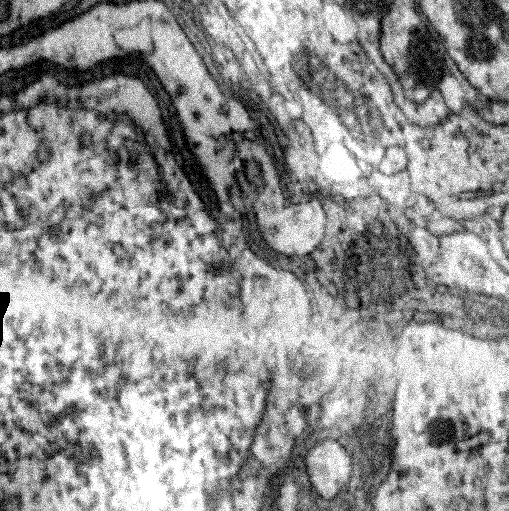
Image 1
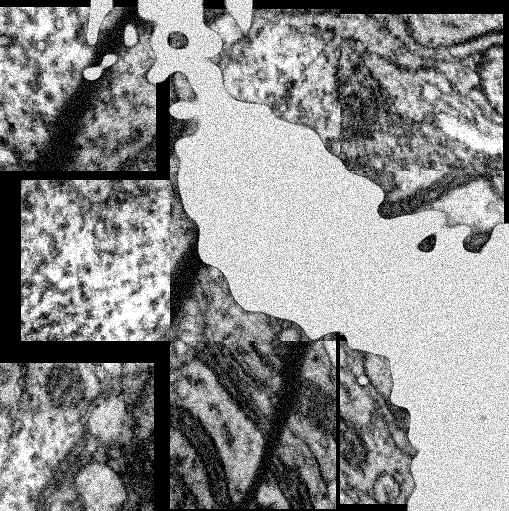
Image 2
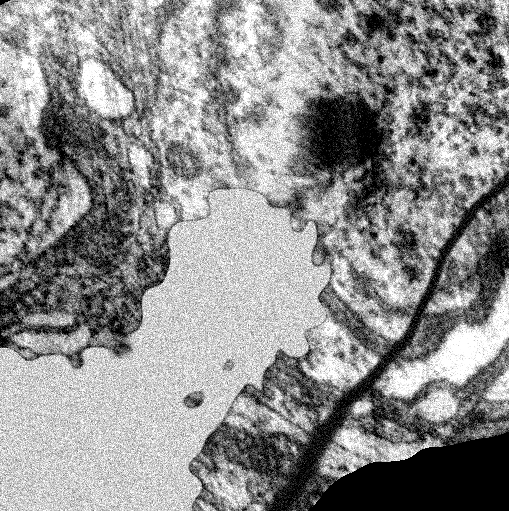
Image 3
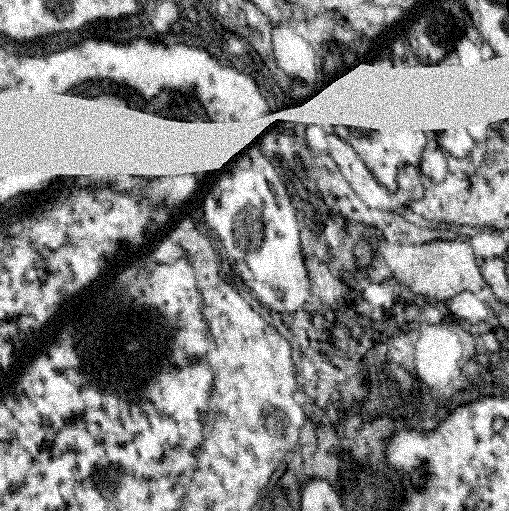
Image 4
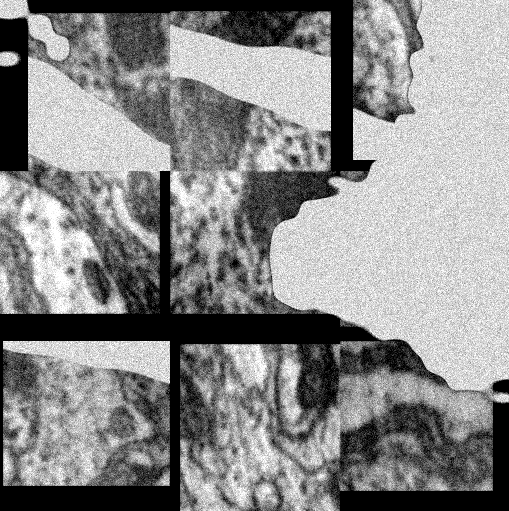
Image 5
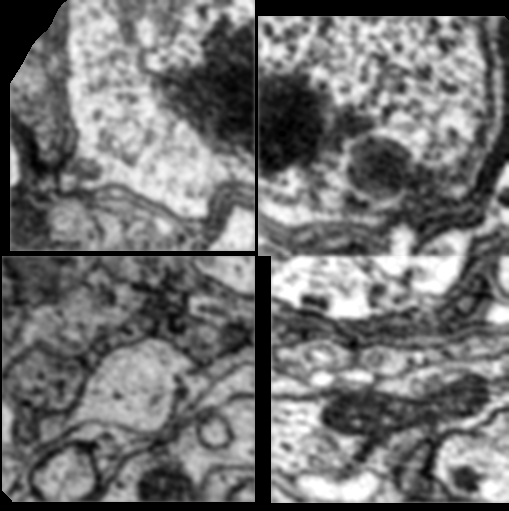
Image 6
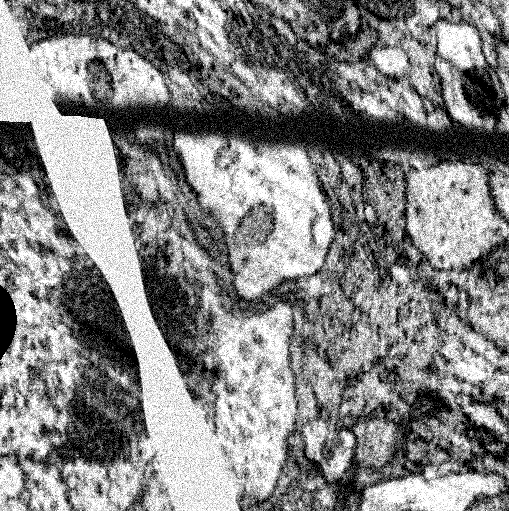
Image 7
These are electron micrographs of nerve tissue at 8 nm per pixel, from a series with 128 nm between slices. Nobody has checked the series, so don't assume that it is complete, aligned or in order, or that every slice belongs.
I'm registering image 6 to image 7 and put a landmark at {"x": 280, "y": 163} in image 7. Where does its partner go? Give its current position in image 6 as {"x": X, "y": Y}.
{"x": 299, "y": 274}

